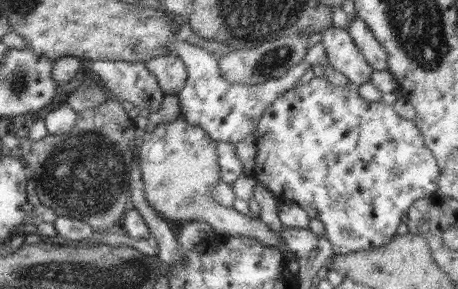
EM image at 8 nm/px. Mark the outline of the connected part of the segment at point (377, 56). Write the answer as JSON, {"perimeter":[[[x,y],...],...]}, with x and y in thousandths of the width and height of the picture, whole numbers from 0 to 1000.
{"perimeter":[[[773,55],[758,107],[779,170],[817,242],[847,246],[847,190],[841,166],[819,135],[814,111],[784,55]]]}

